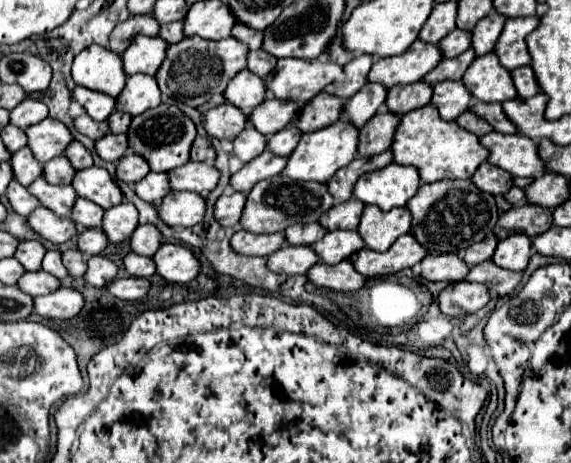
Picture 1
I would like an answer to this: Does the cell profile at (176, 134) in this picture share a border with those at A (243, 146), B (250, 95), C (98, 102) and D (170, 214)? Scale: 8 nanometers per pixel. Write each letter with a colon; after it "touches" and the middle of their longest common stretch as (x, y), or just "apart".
A: apart
B: apart
C: apart
D: apart

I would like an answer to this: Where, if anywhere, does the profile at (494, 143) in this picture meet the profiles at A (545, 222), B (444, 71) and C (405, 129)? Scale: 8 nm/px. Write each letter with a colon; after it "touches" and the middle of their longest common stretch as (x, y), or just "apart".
A: apart
B: apart
C: touches (485, 147)

